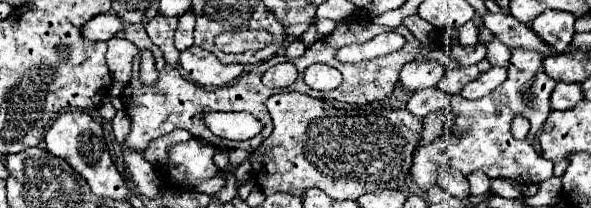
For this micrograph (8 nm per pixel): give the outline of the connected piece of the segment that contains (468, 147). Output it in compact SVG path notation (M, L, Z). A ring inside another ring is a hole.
M511 51L507 79L495 91L477 101L451 97L451 107L457 111L457 121L451 127L449 135L439 137L437 141L425 147L419 147L413 157L411 175L415 177L415 183L423 191L427 191L431 185L437 183L437 169L445 161L449 161L463 175L469 175L473 171L483 171L491 179L505 177L505 179L515 179L517 183L541 183L553 177L553 163L537 155L537 151L531 145L535 133L547 121L547 115L551 111L549 97L553 93L553 87L557 85L555 79L549 79L549 75L541 71L543 59L545 55L535 51ZM515 115L525 115L525 119L531 123L531 131L523 141L511 135L511 121Z

